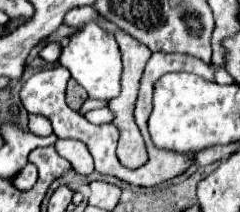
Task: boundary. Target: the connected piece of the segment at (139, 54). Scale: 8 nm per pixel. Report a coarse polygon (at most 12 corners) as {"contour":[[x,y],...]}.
{"contour":[[116,33],[124,61],[122,81],[140,81],[152,51]]}

